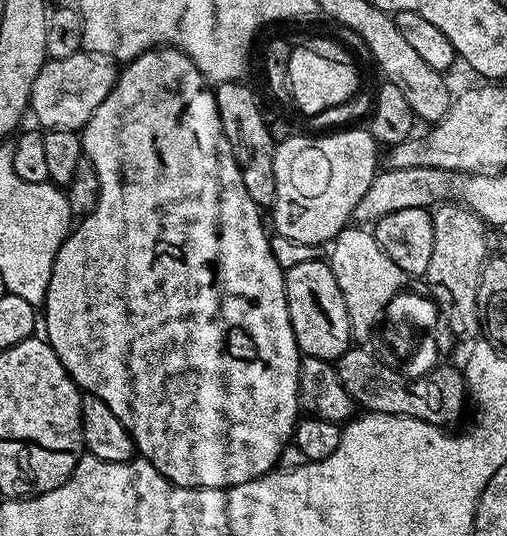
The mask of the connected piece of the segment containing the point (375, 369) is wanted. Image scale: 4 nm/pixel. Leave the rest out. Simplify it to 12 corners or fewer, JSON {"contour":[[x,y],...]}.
{"contour":[[351,345],[336,361],[359,408],[449,428],[468,407],[463,372],[405,379]]}

